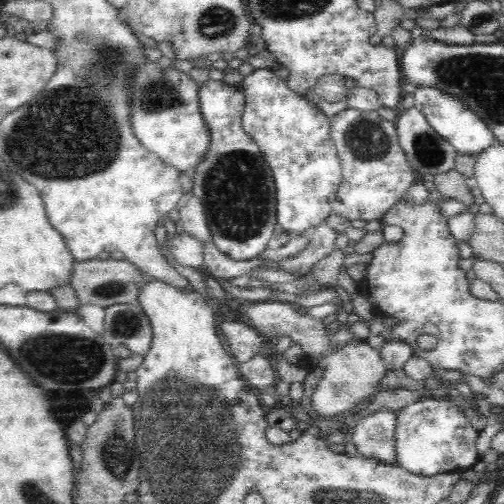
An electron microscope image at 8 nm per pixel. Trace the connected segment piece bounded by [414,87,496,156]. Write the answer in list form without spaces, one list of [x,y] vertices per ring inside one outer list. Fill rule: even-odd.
[[[418,87],[414,95],[414,107],[424,115],[432,130],[446,139],[458,154],[477,156],[484,149],[496,144],[488,125],[450,93],[440,91],[438,88]]]

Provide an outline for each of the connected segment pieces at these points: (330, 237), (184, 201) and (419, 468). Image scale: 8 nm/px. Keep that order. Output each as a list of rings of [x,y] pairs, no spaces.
[[[326,220],[312,228],[308,246],[298,255],[280,261],[281,269],[296,276],[302,276],[335,249],[338,232],[332,229]]]
[[[192,192],[182,196],[177,210],[180,214],[179,222],[182,224],[183,232],[196,237],[196,240],[204,246],[209,243],[213,236],[207,223],[205,206]]]
[[[422,399],[397,411],[394,455],[397,464],[412,474],[459,473],[478,460],[477,438],[478,433],[469,424],[464,411],[453,401]]]

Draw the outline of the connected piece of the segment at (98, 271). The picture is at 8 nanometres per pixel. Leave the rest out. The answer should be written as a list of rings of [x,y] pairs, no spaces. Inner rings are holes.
[[[96,257],[75,264],[70,285],[76,291],[76,297],[82,305],[98,305],[106,309],[114,304],[132,304],[138,301],[142,292],[141,288],[144,288],[151,280],[151,276],[126,259],[102,260]]]

